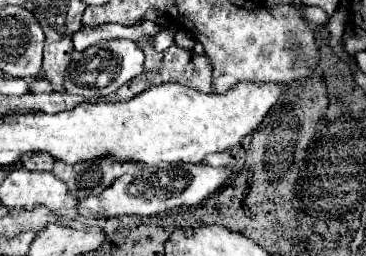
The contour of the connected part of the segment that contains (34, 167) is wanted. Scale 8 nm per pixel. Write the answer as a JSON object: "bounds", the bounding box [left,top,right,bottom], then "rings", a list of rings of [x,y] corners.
{"bounds":[21,151,55,171],"rings":[[[43,151],[23,155],[21,161],[23,161],[23,167],[31,171],[47,171],[47,169],[53,169],[53,163],[55,163],[55,159],[51,159],[51,155],[43,155]]]}

